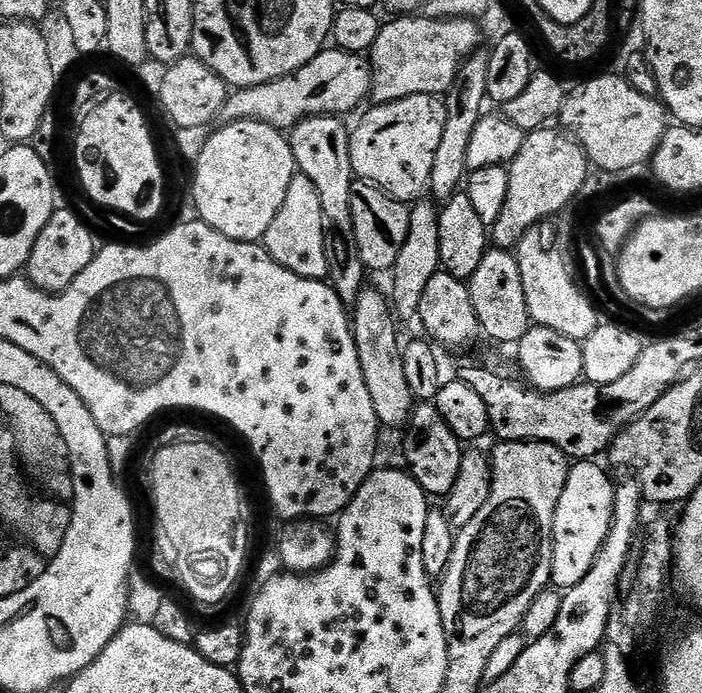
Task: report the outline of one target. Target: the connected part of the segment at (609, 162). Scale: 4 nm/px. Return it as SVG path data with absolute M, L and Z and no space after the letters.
M623 75L596 76L586 81L565 100L558 120L574 133L574 139L583 146L589 161L601 172L647 165L670 127L670 113L663 103L646 94L638 94Z

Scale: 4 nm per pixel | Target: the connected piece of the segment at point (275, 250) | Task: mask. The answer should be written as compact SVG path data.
M297 174L286 189L286 198L278 214L274 214L274 222L270 222L270 230L266 230L262 243L278 266L286 266L286 270L302 278L327 281L323 225L322 201L318 198L318 189L314 187L314 182L310 182L310 178Z

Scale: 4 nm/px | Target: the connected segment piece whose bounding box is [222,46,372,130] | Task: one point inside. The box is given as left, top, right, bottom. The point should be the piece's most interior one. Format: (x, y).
(335, 82)

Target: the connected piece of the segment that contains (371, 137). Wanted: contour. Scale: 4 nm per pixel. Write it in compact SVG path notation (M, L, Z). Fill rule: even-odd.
M414 94L410 98L398 98L394 102L369 107L369 112L357 122L350 132L350 162L352 171L361 181L377 184L396 200L415 202L429 191L434 170L434 157L446 130L448 105L441 97L430 94Z

